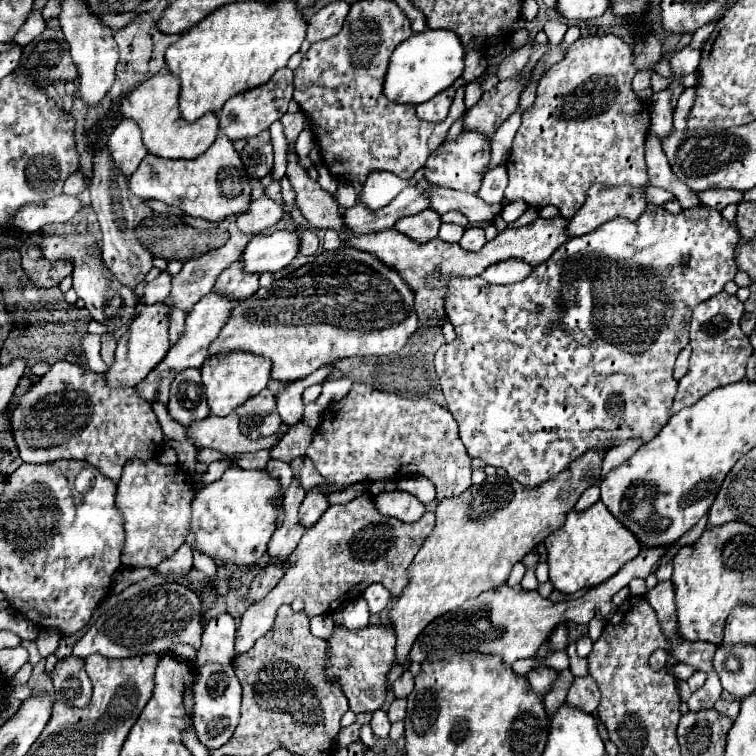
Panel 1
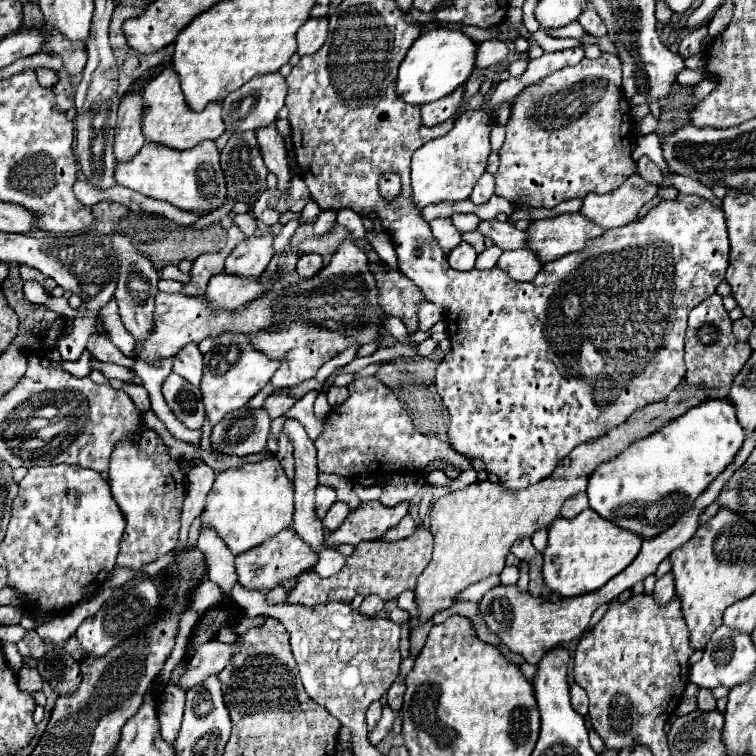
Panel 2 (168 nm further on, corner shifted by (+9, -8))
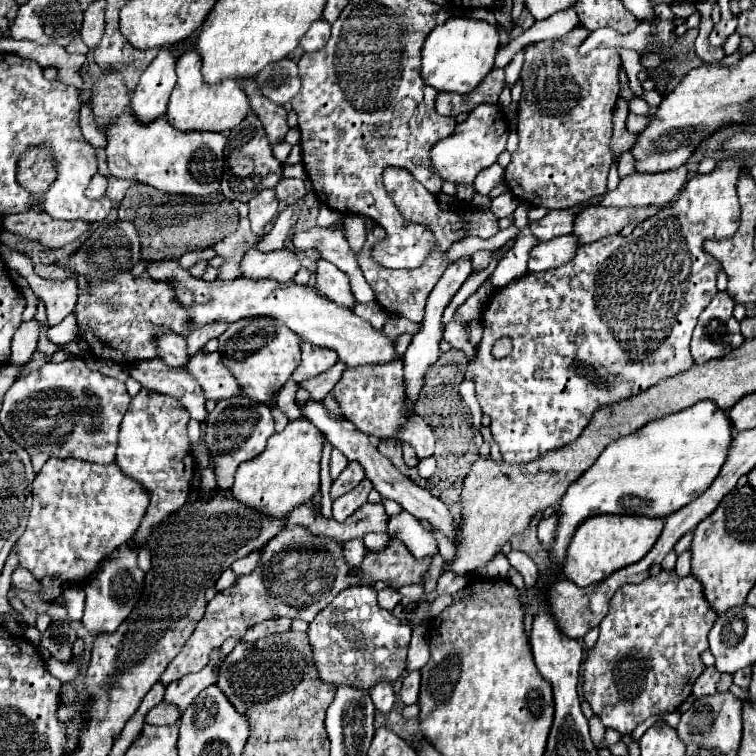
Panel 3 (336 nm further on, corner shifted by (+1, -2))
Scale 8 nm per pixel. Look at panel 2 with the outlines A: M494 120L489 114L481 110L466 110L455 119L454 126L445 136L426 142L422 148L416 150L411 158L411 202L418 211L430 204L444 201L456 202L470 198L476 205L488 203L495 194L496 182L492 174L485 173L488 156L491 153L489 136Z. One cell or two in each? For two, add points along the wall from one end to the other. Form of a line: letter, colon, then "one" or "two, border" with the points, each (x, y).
A: two, border (484, 172), (473, 185), (469, 197)

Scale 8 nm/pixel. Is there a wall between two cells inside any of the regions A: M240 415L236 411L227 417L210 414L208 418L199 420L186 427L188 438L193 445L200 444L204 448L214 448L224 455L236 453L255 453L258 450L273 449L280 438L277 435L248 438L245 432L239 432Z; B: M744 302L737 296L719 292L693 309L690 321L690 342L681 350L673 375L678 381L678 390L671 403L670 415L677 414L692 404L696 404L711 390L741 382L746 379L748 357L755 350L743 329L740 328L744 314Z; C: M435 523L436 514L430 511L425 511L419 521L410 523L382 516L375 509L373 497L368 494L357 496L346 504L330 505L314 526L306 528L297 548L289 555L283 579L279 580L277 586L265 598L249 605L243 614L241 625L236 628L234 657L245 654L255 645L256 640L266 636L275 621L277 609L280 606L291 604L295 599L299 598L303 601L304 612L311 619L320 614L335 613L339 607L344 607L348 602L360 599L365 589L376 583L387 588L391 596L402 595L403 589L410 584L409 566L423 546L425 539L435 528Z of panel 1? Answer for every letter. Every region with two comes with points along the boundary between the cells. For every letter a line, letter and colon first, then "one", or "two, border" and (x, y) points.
A: one
B: two, border (689, 344), (692, 349), (687, 367), (688, 370), (678, 381)
C: one

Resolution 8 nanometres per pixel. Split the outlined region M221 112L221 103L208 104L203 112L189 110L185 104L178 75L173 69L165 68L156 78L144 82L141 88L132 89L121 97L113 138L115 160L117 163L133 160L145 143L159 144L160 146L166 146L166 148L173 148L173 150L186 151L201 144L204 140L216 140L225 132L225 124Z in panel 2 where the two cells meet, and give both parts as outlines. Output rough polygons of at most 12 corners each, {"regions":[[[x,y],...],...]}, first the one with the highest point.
{"regions":[[[178,75],[144,82],[145,143],[186,151],[225,132],[221,103],[189,110]],[[141,88],[121,97],[113,138],[117,163],[144,146]]]}

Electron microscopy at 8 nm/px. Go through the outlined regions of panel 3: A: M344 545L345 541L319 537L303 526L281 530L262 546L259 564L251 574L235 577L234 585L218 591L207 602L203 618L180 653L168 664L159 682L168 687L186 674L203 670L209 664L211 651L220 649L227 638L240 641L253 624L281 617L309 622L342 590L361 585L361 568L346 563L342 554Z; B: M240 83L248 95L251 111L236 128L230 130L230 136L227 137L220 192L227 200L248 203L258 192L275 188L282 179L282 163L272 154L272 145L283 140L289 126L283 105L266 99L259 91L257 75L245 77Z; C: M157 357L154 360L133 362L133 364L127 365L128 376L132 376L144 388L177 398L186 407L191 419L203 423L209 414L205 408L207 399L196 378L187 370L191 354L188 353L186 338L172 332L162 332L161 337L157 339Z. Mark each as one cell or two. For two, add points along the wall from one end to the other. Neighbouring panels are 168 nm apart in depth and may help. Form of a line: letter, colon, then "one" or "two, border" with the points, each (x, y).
A: one
B: two, border (251, 111), (257, 116), (271, 145)
C: two, border (158, 358), (161, 358), (168, 365), (174, 367), (182, 366), (186, 369)

